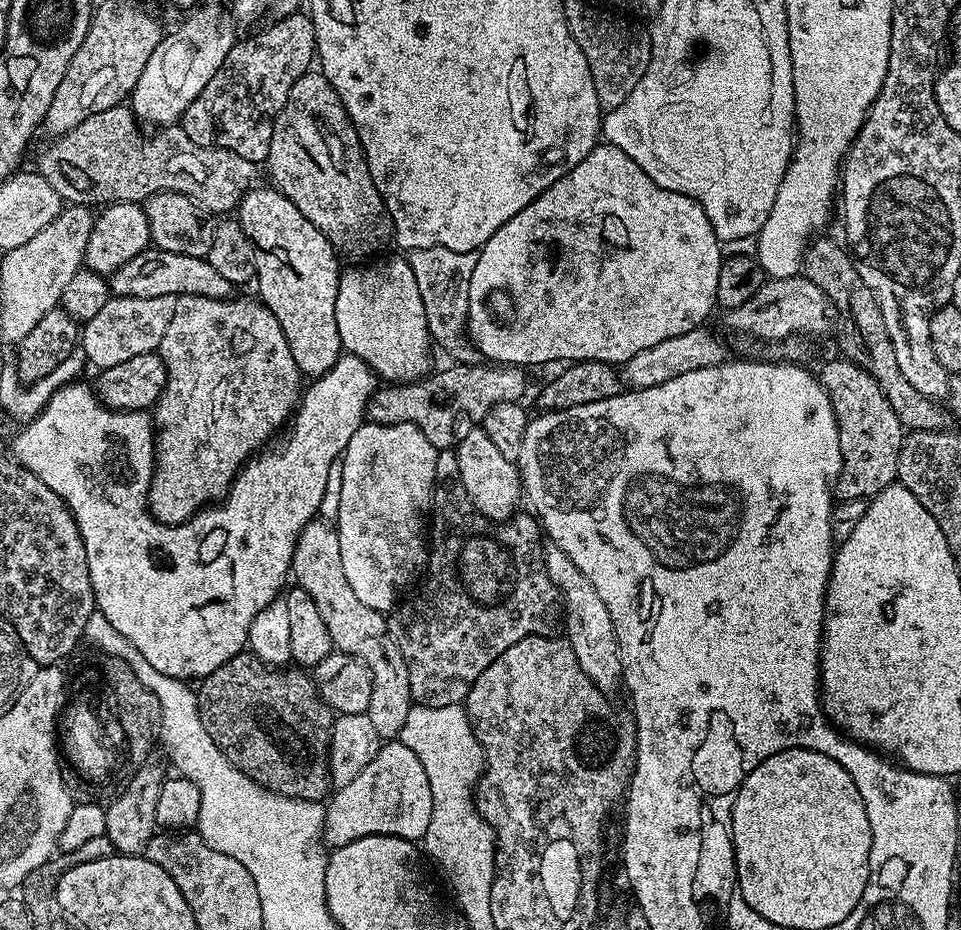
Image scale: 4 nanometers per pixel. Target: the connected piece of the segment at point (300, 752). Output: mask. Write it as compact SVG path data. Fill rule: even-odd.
M245 650L199 681L196 705L202 726L206 726L206 734L214 738L218 750L222 750L222 754L242 770L242 774L263 788L290 798L323 801L329 795L328 747L334 713L318 694L316 682L307 671L296 666L277 670Z

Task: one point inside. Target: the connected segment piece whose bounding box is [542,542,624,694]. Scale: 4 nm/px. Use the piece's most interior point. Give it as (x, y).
(588, 630)

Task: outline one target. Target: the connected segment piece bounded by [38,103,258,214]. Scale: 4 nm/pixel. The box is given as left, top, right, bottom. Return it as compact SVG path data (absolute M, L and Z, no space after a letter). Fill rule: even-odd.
M118 103L110 109L102 110L101 113L94 114L93 117L86 118L80 126L76 126L64 135L57 135L52 140L53 144L45 150L40 156L40 165L38 165L38 171L41 176L46 178L46 182L50 182L56 190L60 192L61 197L67 198L68 196L73 205L76 206L107 206L113 202L119 202L121 204L140 204L141 202L147 202L151 196L158 194L159 192L177 192L182 194L186 198L190 198L196 203L196 207L208 212L224 212L220 214L228 214L228 212L239 205L240 200L247 192L252 191L254 185L257 183L256 171L258 171L258 165L254 162L250 162L246 158L238 158L238 154L234 154L230 150L222 150L221 148L199 148L194 142L190 142L190 138L186 138L183 127L180 126L164 126L149 138L145 144L140 144L140 136L136 133L136 123L138 123L138 117L131 107L125 106L123 103Z

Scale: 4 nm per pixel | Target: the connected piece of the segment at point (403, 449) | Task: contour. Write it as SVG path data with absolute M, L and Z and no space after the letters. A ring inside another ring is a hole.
M361 424L358 430L354 430L354 438L344 448L344 454L339 461L342 466L342 492L338 502L338 514L334 521L334 527L338 534L338 542L342 552L342 570L346 570L346 579L350 581L350 586L354 589L354 595L363 602L364 605L370 606L370 610L378 610L385 614L392 611L401 599L400 591L404 588L404 583L408 580L408 564L421 563L422 553L426 548L426 520L424 524L424 507L429 507L433 499L432 486L437 483L434 474L436 465L436 454L438 449L430 442L426 442L426 434L422 434L420 428L412 424Z

